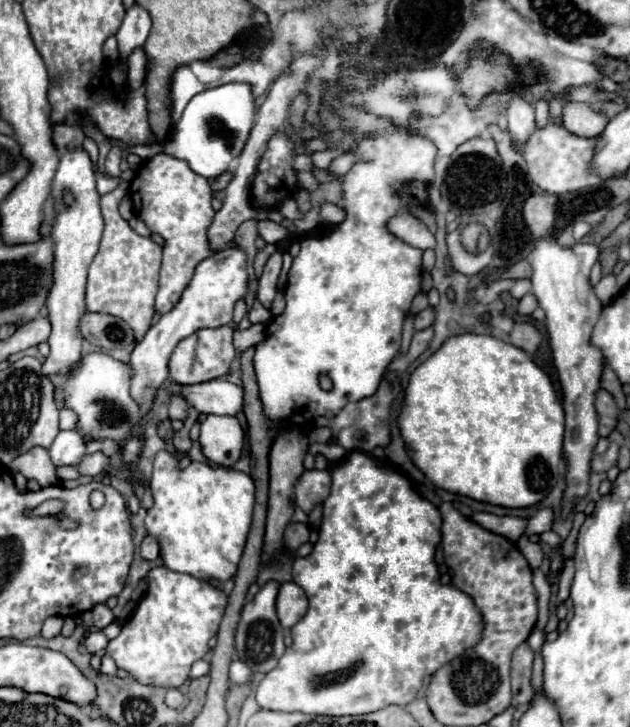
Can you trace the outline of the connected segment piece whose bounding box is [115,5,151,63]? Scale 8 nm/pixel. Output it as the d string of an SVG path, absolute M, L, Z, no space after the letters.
M133 5L127 11L127 15L125 15L125 19L123 19L123 23L121 23L121 27L119 27L117 35L115 35L117 43L119 43L121 63L127 61L127 57L133 53L133 49L143 47L143 43L145 43L145 39L149 35L149 29L151 29L149 13L143 7Z

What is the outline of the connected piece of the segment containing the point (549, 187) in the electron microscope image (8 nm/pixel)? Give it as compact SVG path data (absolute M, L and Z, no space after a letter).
M549 121L545 129L537 129L527 141L527 147L523 147L523 159L527 163L531 179L543 191L555 193L555 195L579 191L583 187L601 183L599 177L587 171L593 153L595 153L595 139L583 139L583 137L571 135L563 125L557 125L553 121Z

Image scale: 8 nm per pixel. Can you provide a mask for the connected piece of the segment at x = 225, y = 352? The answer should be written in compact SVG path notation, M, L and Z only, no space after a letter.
M221 325L215 329L199 329L175 347L175 351L169 359L169 377L173 383L179 383L179 385L205 383L205 381L225 375L229 371L235 355L237 355L237 351L233 347L231 325Z

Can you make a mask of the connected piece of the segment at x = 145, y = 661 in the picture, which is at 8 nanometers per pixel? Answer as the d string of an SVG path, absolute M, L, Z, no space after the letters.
M167 567L151 569L147 581L147 595L137 605L133 617L121 627L121 633L109 641L105 653L141 685L181 687L189 679L191 665L209 651L207 643L219 631L227 595L207 581Z

